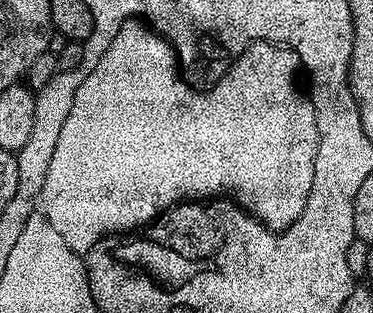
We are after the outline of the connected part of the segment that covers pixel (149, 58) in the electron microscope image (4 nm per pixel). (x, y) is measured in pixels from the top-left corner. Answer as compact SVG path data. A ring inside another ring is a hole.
M132 20L113 36L109 48L73 96L73 108L61 124L61 136L57 136L57 148L53 148L53 160L49 160L43 181L41 213L75 254L86 255L103 238L138 231L138 226L154 218L156 221L184 200L226 196L262 226L276 232L288 230L305 212L319 133L314 104L304 87L299 87L299 57L287 46L266 40L248 42L242 50L214 85L194 90L181 73L171 43L148 23Z

